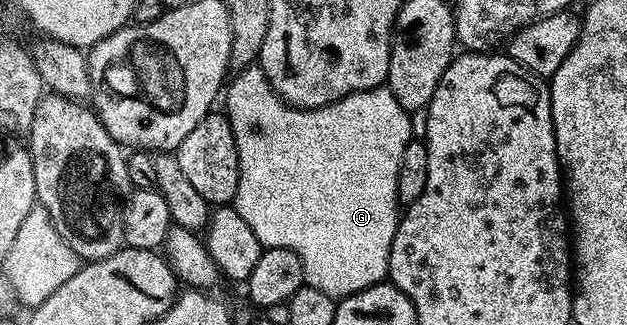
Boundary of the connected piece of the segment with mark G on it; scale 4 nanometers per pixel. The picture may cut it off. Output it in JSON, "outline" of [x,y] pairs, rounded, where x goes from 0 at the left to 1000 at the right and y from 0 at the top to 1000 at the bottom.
{"outline":[[[413,200],[386,206],[364,246],[356,280],[356,351],[368,385],[368,409],[375,422],[375,458],[381,495],[381,569],[378,572],[378,609],[375,634],[381,668],[400,692],[400,717],[413,729],[418,763],[443,760],[445,766],[464,766],[477,791],[483,815],[486,871],[502,889],[522,902],[522,914],[539,926],[555,908],[573,902],[600,871],[616,868],[620,840],[620,794],[624,791],[624,742],[630,742],[633,714],[633,677],[636,671],[636,628],[633,618],[633,560],[636,557],[636,495],[643,495],[643,458],[660,425],[659,378],[654,345],[630,311],[619,265],[609,262],[590,280],[560,286],[528,323],[515,323],[502,335],[485,342],[482,329],[466,329],[463,317],[451,314],[439,286],[439,274],[426,249],[419,212]]]}

